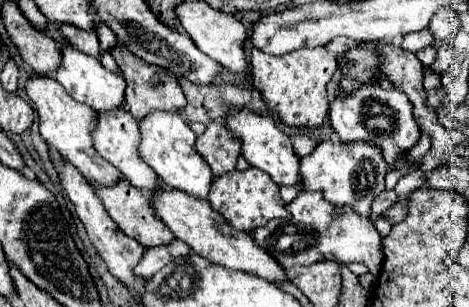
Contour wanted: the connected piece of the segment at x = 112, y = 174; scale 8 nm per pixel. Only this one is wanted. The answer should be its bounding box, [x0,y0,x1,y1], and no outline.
[26,75,122,185]

